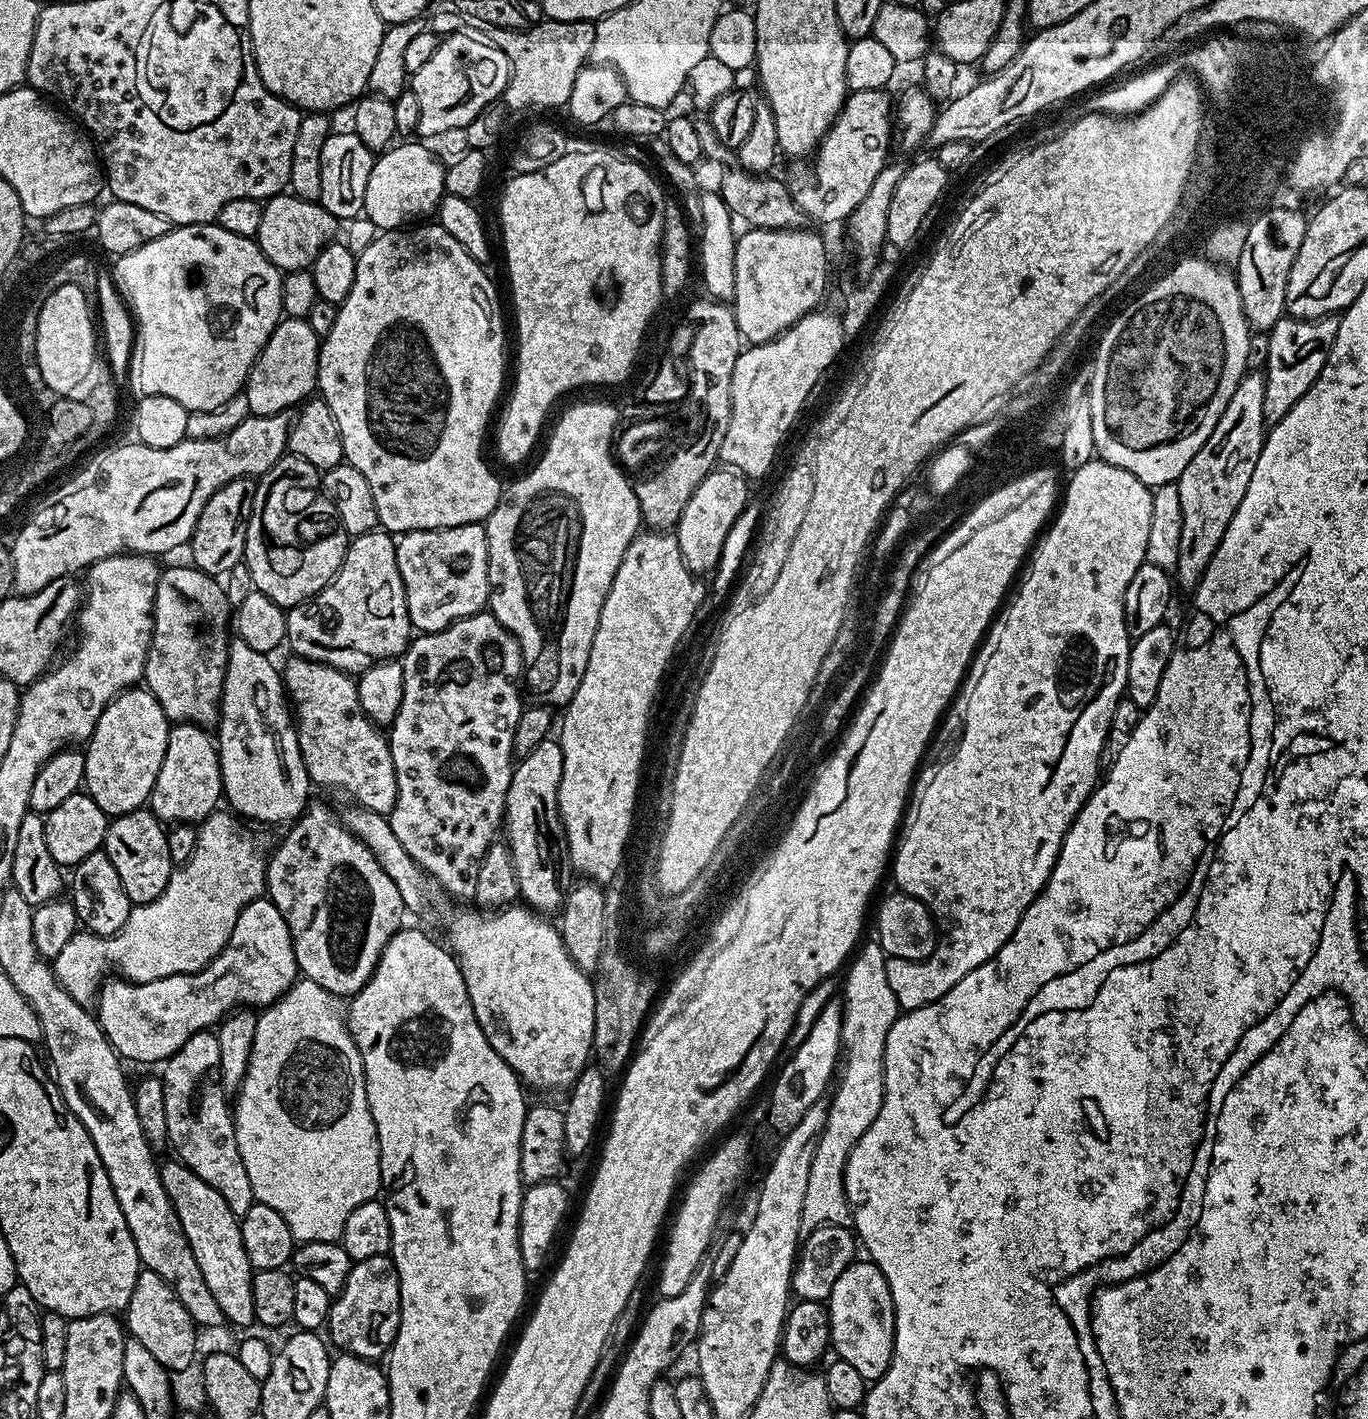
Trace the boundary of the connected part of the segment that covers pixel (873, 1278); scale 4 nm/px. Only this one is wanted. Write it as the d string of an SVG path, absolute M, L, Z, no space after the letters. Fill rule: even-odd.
M868 1258L857 1259L850 1266L846 1266L846 1270L842 1270L841 1276L838 1277L838 1282L834 1282L834 1290L830 1290L826 1307L830 1322L831 1351L833 1353L836 1351L835 1355L839 1359L850 1362L850 1366L854 1366L854 1370L858 1370L858 1374L862 1374L865 1382L874 1382L878 1378L882 1378L882 1374L886 1374L894 1354L894 1330L896 1329L894 1298L890 1294L890 1286L882 1274L882 1270L878 1270L878 1266Z

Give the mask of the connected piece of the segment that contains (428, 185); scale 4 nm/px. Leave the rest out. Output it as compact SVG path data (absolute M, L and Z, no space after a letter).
M412 142L400 143L389 147L375 157L372 169L370 170L370 182L366 182L363 215L365 217L368 216L369 222L376 227L376 230L395 230L411 225L421 218L431 217L428 215L431 212L433 215L439 209L440 199L446 195L444 190L445 165L443 163L440 164L439 158L430 149L423 148L420 144L408 144Z

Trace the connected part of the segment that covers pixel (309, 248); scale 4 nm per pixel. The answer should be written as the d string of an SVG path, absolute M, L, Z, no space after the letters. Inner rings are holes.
M291 194L273 196L263 201L262 222L258 225L258 234L254 237L260 245L262 254L281 273L311 269L314 258L327 244L333 243L338 221L318 202L303 200Z

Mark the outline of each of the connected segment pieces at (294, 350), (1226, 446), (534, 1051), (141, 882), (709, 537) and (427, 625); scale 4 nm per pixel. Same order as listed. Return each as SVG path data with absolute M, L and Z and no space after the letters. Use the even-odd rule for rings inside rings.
M281 319L280 325L270 334L266 346L258 354L244 385L243 395L250 402L254 416L269 416L295 409L317 391L318 354L321 337L310 330L307 319Z
M1263 371L1245 372L1234 390L1234 398L1230 398L1222 418L1218 418L1218 426L1214 426L1202 450L1190 458L1190 466L1182 470L1176 481L1178 499L1182 502L1182 539L1178 542L1178 562L1174 569L1174 580L1179 587L1181 584L1188 590L1196 589L1202 574L1206 574L1206 566L1210 566L1210 558L1214 558L1214 550L1218 550L1218 542L1222 542L1222 534L1230 526L1230 518L1238 510L1238 502L1246 494L1246 486L1250 486L1266 435L1265 402Z
M460 906L444 924L447 947L460 963L462 978L474 1006L474 1018L494 1050L516 1071L525 1085L563 1088L573 1085L593 1055L595 1038L595 983L570 956L559 927L527 906L477 910Z
M147 807L115 817L106 830L102 851L110 858L110 862L114 862L114 870L118 870L126 898L130 898L133 905L154 902L162 890L166 890L174 871L168 834L162 821Z
M727 466L717 467L710 474L706 474L702 482L698 482L698 490L694 490L690 502L686 502L686 510L682 510L682 518L674 529L676 541L682 550L682 558L694 574L715 572L716 564L722 558L726 534L729 534L730 528L749 504L748 484L745 477Z
M467 524L438 530L405 532L396 540L398 574L406 586L406 602L417 633L446 630L454 622L485 611L488 602L488 539L484 524Z

